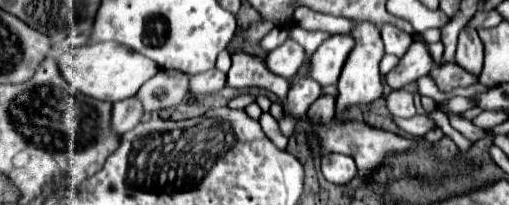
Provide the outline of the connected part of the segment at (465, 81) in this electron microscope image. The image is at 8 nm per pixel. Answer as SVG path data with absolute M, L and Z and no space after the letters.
M451 62L451 64L445 64L441 68L433 68L429 72L433 76L433 80L437 82L437 86L443 90L443 92L449 92L453 90L455 86L469 86L469 84L475 84L477 82L477 76L473 76L471 72L463 70L459 64Z

